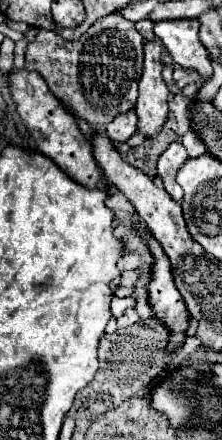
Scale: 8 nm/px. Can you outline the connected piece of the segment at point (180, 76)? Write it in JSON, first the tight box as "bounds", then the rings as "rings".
{"bounds":[174,68,202,88],"rings":[[[176,68],[174,70],[174,80],[178,84],[178,88],[184,88],[186,84],[192,84],[192,82],[202,82],[202,78],[198,78],[198,74],[194,74],[194,70],[186,70],[186,68]]]}

